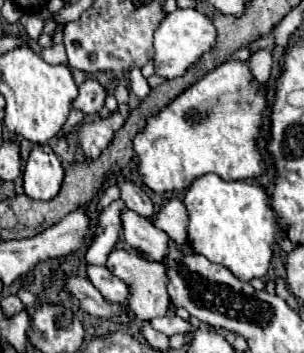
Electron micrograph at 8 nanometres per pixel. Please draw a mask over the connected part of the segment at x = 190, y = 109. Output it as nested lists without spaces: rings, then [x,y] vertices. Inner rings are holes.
[[[223,62],[215,70],[207,72],[185,92],[181,92],[173,102],[169,102],[159,112],[147,118],[147,124],[133,138],[135,162],[139,176],[145,186],[153,192],[173,192],[189,188],[197,178],[205,174],[217,174],[221,180],[247,180],[255,178],[265,170],[261,156],[257,152],[255,138],[259,134],[259,124],[265,110],[265,92],[259,92],[259,84],[253,82],[251,72],[241,62]]]

